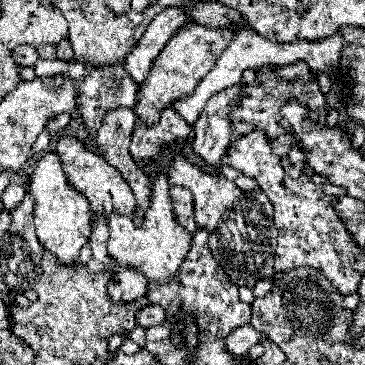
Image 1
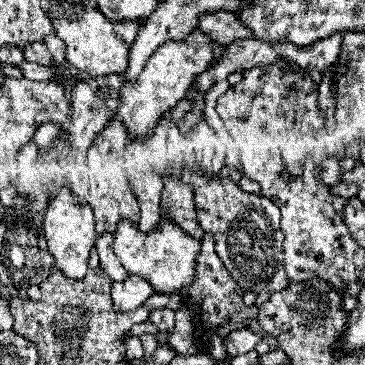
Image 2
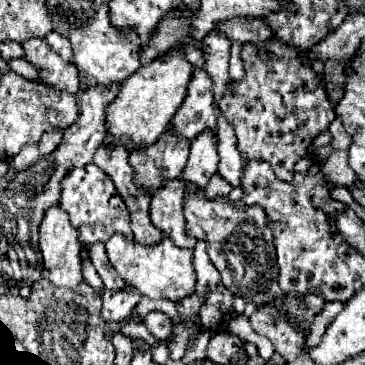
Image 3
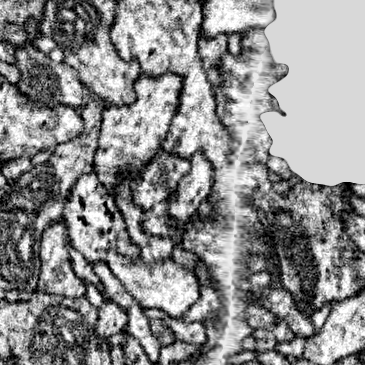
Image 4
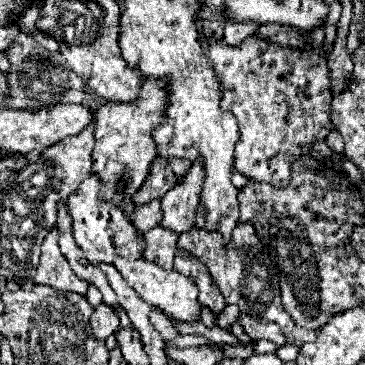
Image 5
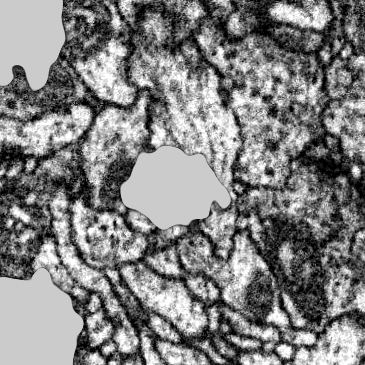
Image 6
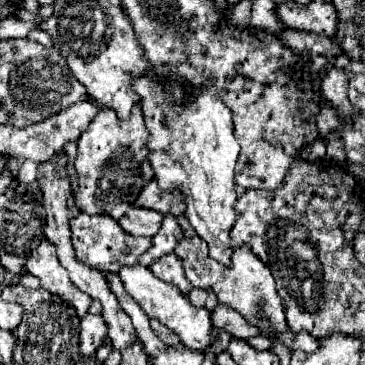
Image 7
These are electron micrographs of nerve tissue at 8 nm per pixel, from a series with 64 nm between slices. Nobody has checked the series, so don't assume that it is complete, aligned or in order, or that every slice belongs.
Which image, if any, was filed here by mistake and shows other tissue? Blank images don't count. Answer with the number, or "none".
none

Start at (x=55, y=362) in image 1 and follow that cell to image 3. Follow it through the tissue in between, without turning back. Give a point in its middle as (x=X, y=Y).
(x=71, y=356)

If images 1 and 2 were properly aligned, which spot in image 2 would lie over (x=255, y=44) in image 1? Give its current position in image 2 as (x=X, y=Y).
(x=248, y=46)

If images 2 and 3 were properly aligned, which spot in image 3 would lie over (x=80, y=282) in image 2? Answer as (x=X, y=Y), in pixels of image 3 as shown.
(x=73, y=284)

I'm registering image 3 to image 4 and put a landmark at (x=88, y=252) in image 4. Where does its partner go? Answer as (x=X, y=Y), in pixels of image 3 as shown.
(x=89, y=245)

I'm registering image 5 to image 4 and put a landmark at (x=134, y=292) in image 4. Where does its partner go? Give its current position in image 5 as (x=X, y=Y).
(x=135, y=285)

